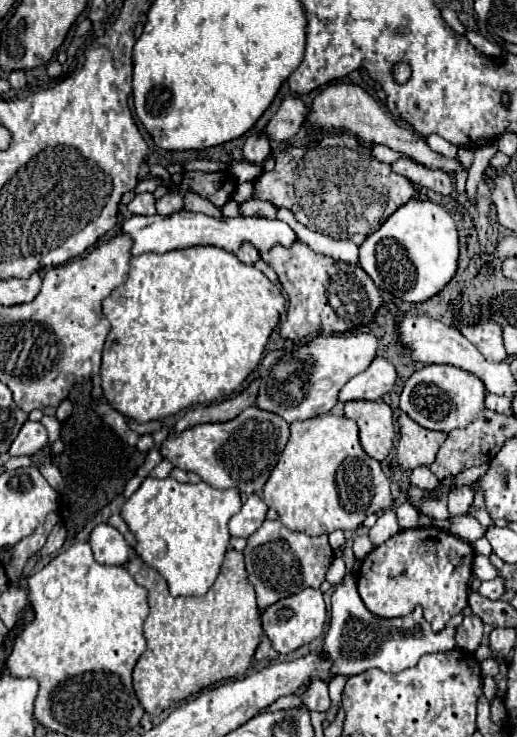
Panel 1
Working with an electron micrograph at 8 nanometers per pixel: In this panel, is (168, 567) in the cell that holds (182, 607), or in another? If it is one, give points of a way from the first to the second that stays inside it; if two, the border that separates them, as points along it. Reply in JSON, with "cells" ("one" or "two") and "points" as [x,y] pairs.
{"cells":"two","points":[[133,553],[142,558],[148,566],[157,570],[166,579],[172,596],[200,597],[207,594],[208,590],[214,585],[229,547]]}

